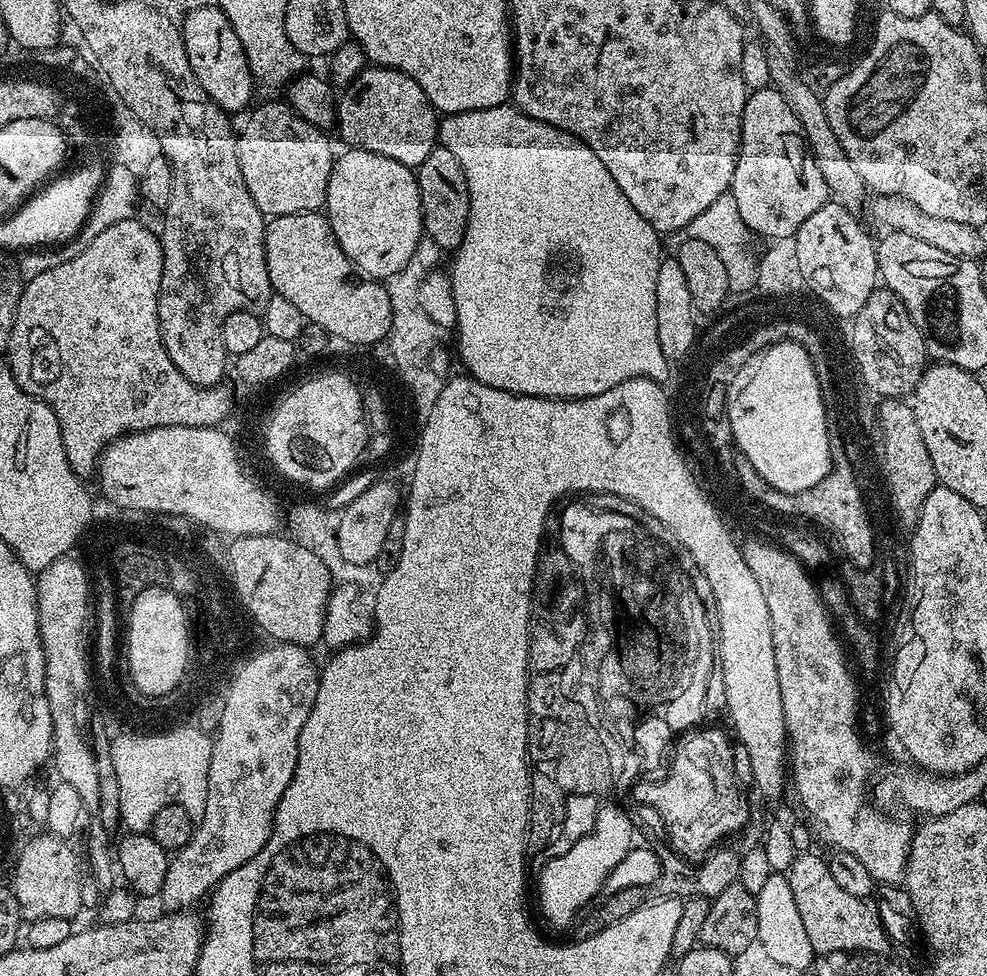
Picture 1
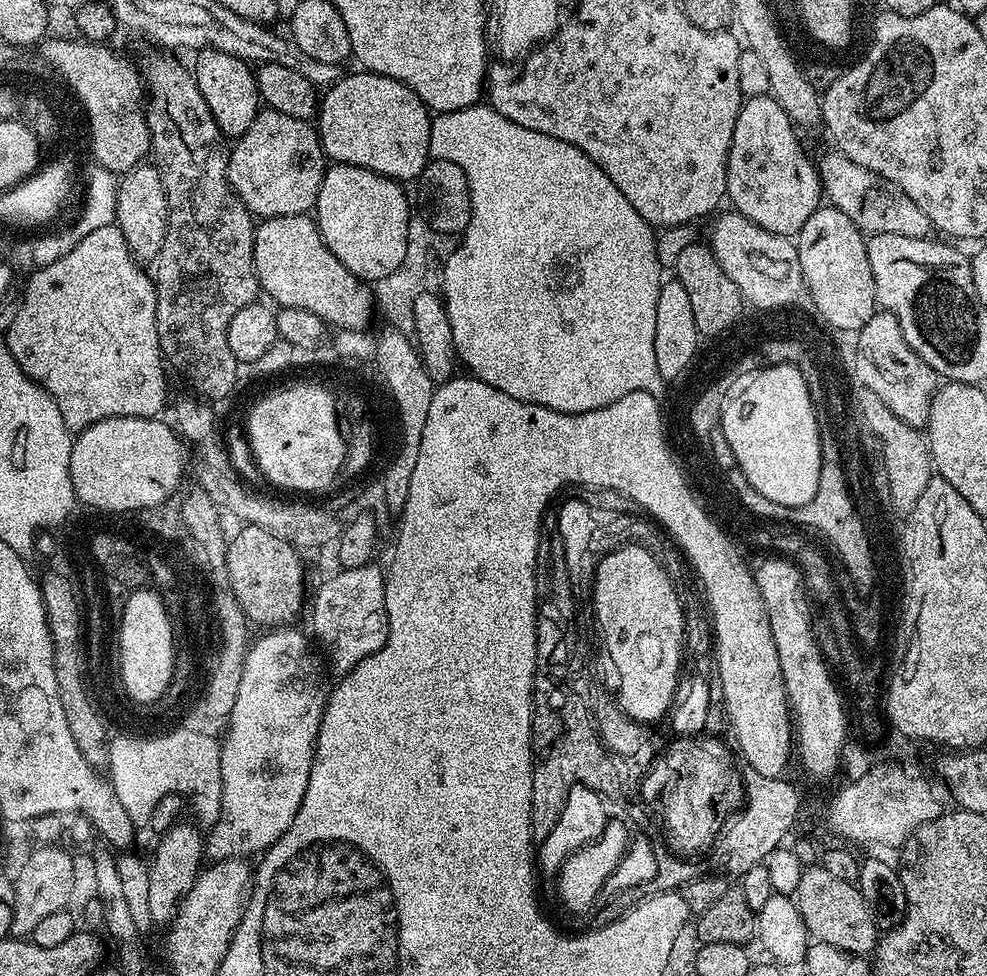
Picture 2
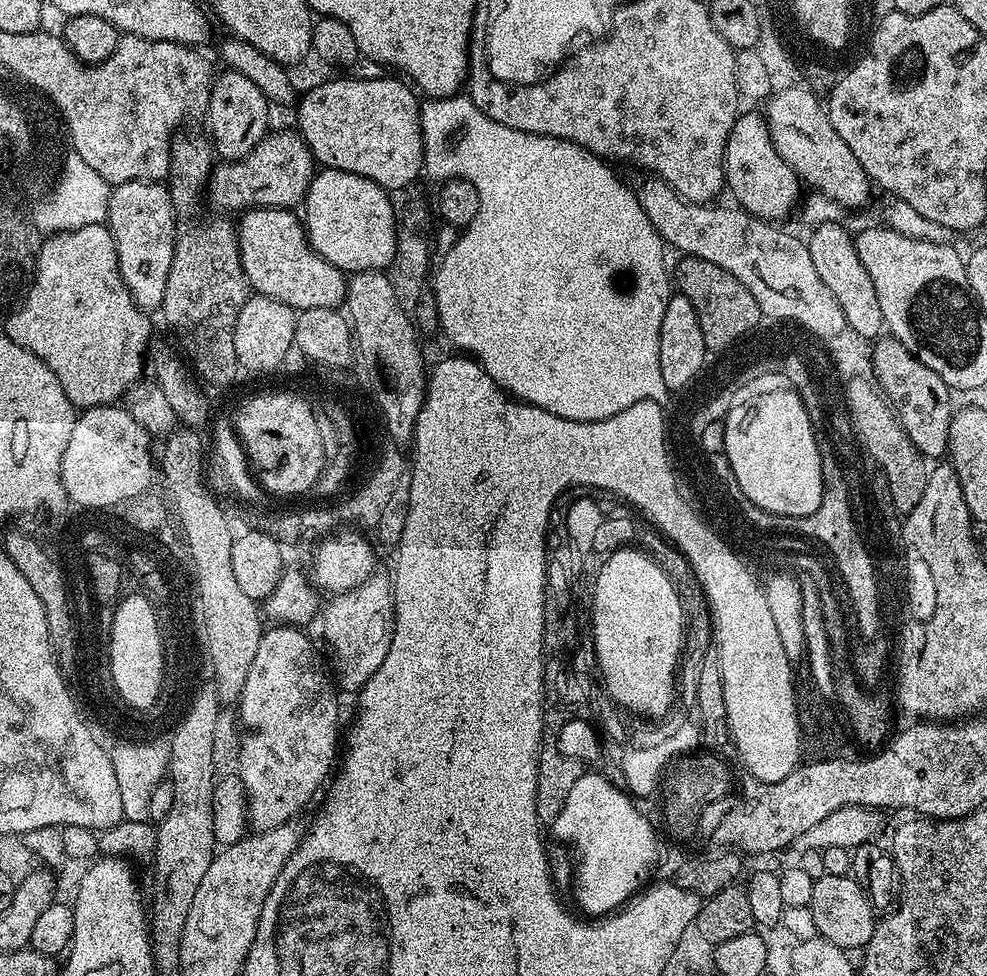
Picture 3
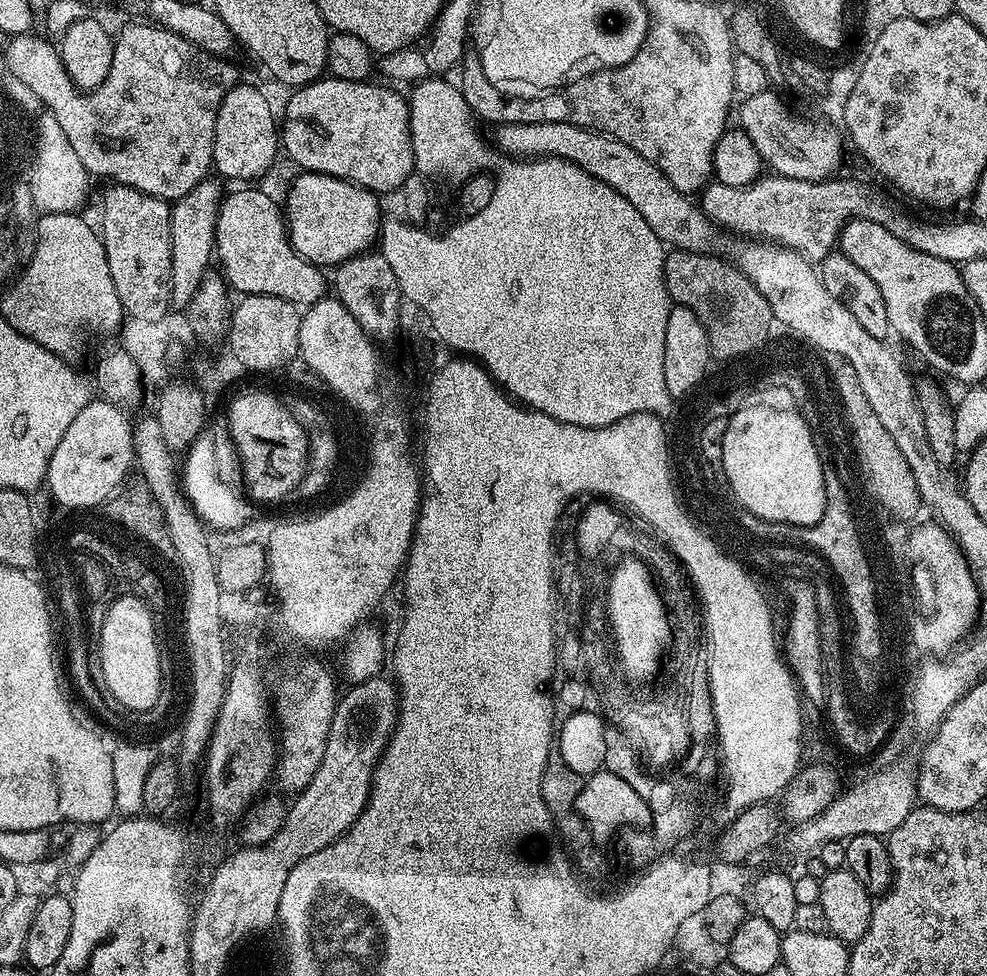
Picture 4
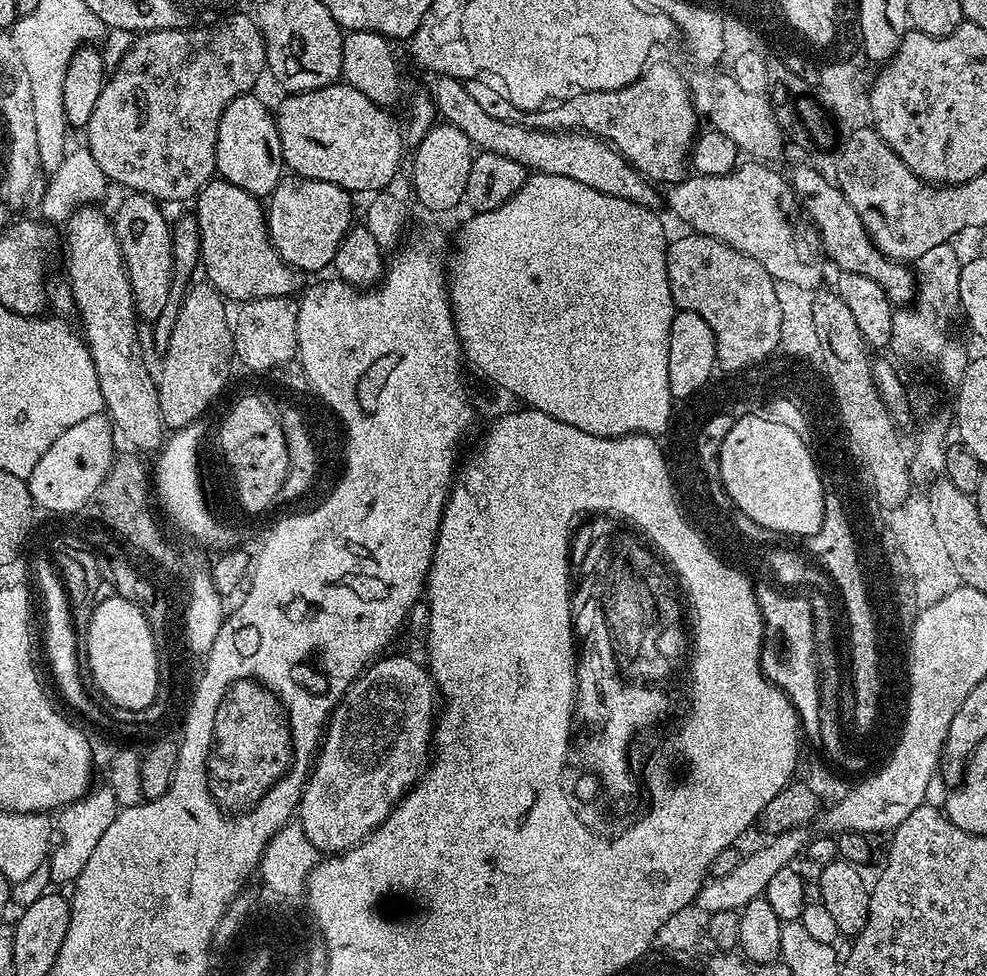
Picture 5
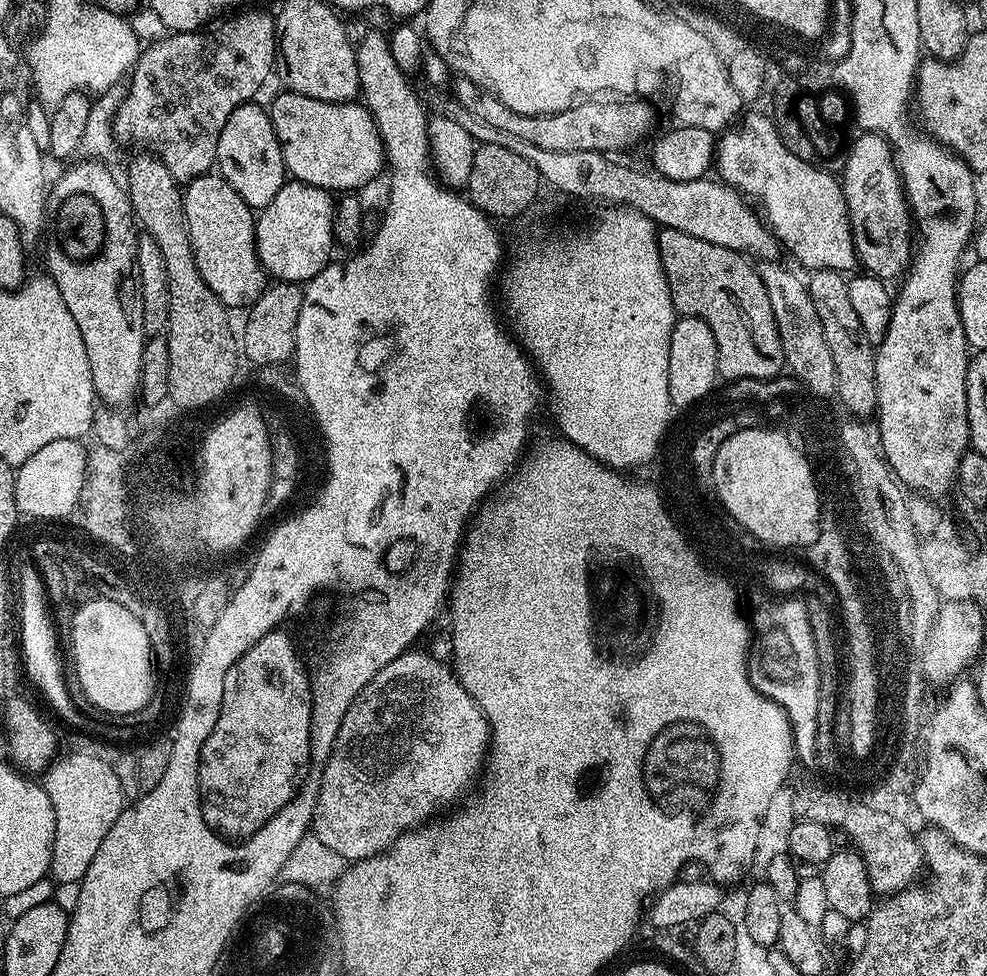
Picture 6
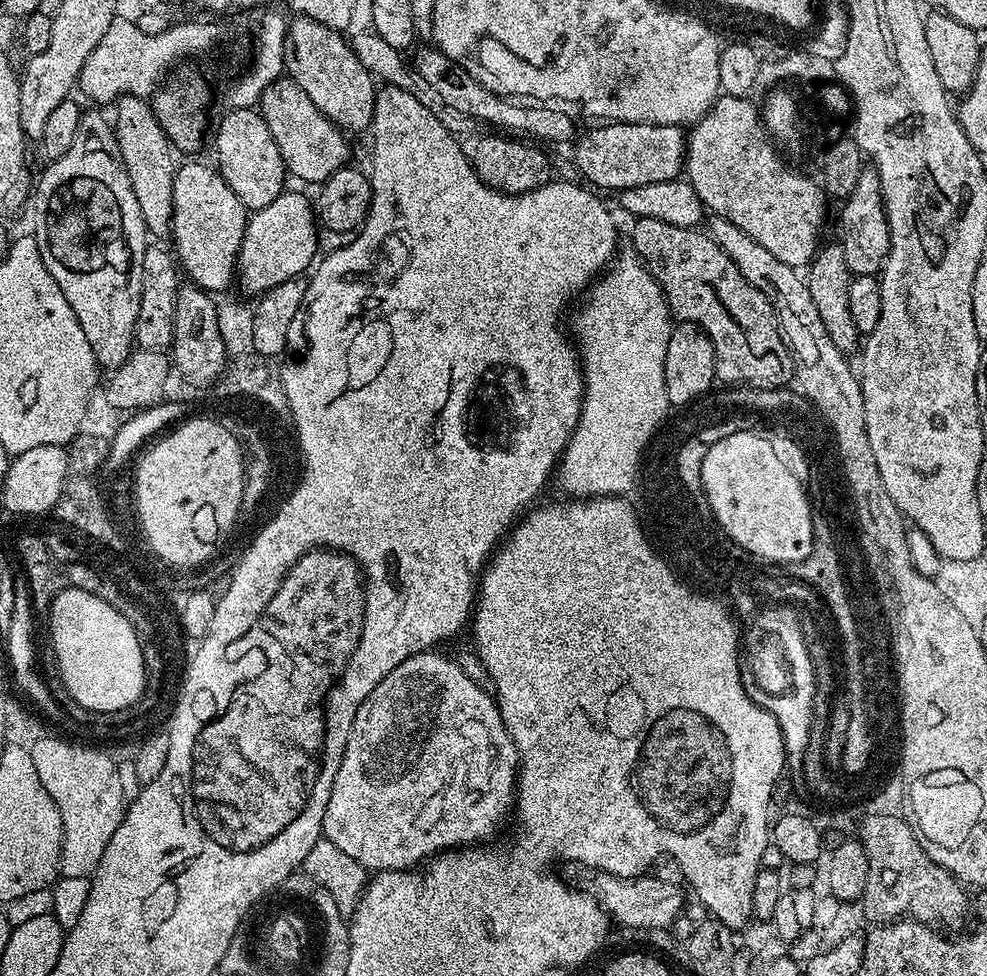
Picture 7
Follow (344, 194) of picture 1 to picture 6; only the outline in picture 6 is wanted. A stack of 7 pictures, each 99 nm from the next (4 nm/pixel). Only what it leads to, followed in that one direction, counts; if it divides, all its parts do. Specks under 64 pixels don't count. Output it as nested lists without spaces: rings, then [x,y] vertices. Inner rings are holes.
[[[289,179],[274,194],[270,206],[256,216],[256,253],[265,273],[276,282],[313,280],[330,263],[334,249],[332,214],[334,196],[324,188]]]

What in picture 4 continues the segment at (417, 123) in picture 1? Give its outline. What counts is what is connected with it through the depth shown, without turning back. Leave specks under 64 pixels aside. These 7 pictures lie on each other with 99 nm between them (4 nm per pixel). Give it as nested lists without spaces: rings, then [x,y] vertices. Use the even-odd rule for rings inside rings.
[[[321,78],[312,84],[302,84],[295,89],[296,92],[284,104],[284,116],[282,112],[282,148],[288,151],[288,156],[297,164],[297,169],[305,172],[317,172],[334,178],[348,180],[352,184],[362,186],[368,192],[383,194],[400,188],[407,176],[417,167],[410,138],[410,114],[408,113],[408,102],[405,93],[395,92],[395,87],[383,88],[380,84],[372,84],[368,80],[338,80],[335,78]]]

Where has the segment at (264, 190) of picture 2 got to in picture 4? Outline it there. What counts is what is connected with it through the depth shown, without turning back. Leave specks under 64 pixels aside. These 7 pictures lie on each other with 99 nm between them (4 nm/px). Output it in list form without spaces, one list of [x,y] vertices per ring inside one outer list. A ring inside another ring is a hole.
[[[209,178],[198,182],[190,194],[182,194],[182,198],[171,201],[170,207],[170,278],[172,279],[172,308],[187,309],[188,303],[196,292],[196,287],[209,273],[208,263],[214,260],[216,242],[216,219],[222,199],[221,181]]]

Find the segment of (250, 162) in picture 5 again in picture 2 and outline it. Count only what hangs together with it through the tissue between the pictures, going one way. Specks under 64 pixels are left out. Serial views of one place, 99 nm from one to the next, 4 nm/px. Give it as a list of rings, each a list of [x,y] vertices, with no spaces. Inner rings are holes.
[[[205,48],[199,53],[194,64],[194,75],[198,82],[198,90],[202,90],[202,98],[206,98],[206,106],[210,106],[210,114],[214,114],[214,125],[226,138],[235,138],[250,130],[250,122],[254,122],[256,113],[262,107],[260,91],[256,85],[256,73],[250,64],[218,49]]]

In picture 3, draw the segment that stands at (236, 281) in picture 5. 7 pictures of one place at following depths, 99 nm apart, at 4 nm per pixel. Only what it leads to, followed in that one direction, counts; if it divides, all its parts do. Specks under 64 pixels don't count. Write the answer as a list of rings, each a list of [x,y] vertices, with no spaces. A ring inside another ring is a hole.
[[[249,208],[238,220],[236,237],[242,258],[242,270],[248,279],[249,289],[257,296],[274,298],[286,306],[297,310],[305,308],[339,309],[346,300],[346,276],[326,258],[312,249],[308,233],[304,231],[304,221],[295,211],[287,208]]]

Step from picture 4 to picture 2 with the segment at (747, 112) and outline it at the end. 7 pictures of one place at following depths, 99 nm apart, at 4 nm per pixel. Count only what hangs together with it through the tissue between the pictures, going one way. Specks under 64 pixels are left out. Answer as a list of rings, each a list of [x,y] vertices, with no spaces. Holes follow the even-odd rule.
[[[831,150],[818,160],[818,171],[820,173],[820,186],[825,197],[830,199],[831,207],[842,210],[854,226],[858,226],[861,232],[877,236],[878,234],[903,234],[905,238],[928,238],[933,235],[934,229],[930,218],[922,214],[922,209],[917,206],[911,198],[906,198],[906,194],[894,182],[874,174],[874,170],[866,170],[866,166],[858,166],[850,158],[846,158],[838,150]]]

